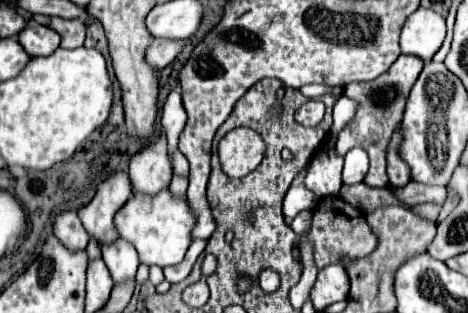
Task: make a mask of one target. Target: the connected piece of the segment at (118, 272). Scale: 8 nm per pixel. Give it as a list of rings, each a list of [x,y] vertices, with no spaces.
[[[116,239],[110,245],[104,245],[102,259],[106,261],[106,265],[112,273],[112,279],[118,283],[126,281],[126,279],[134,279],[138,263],[140,263],[134,245],[124,239]]]

